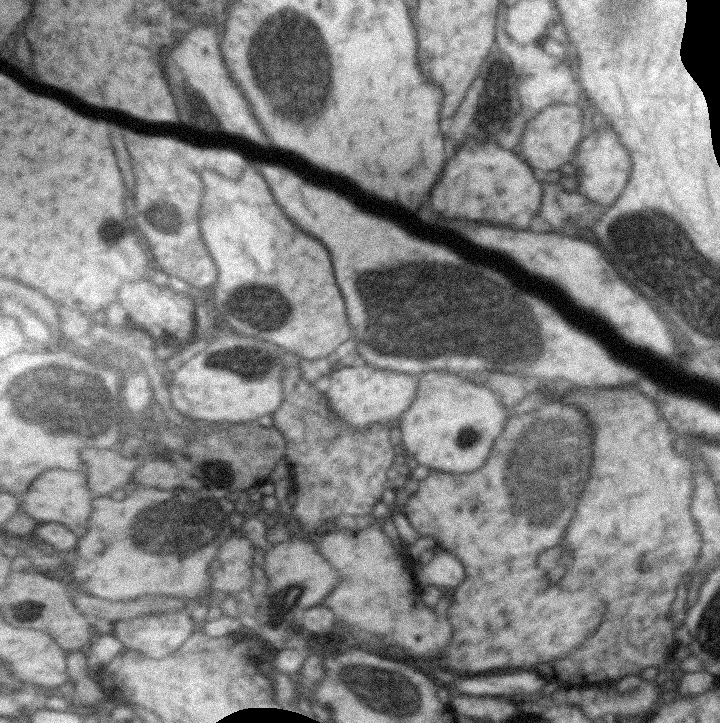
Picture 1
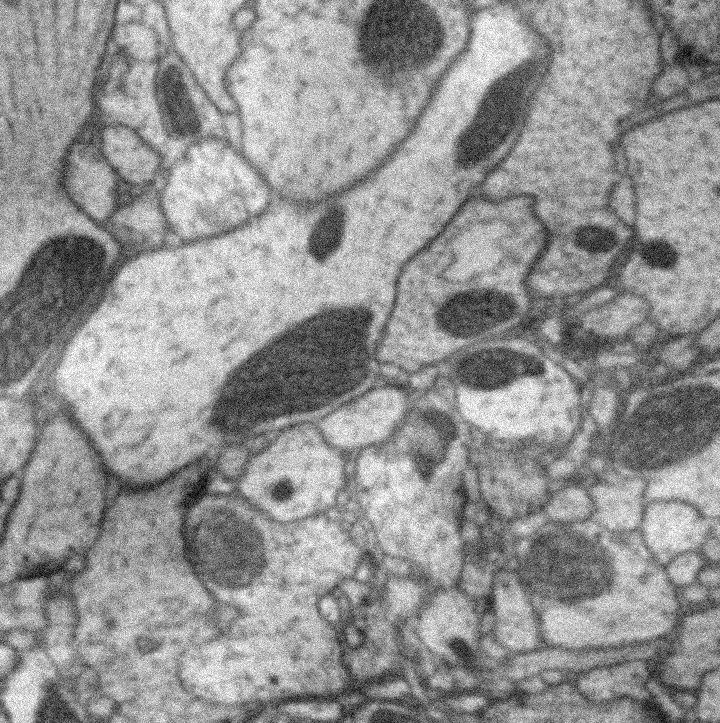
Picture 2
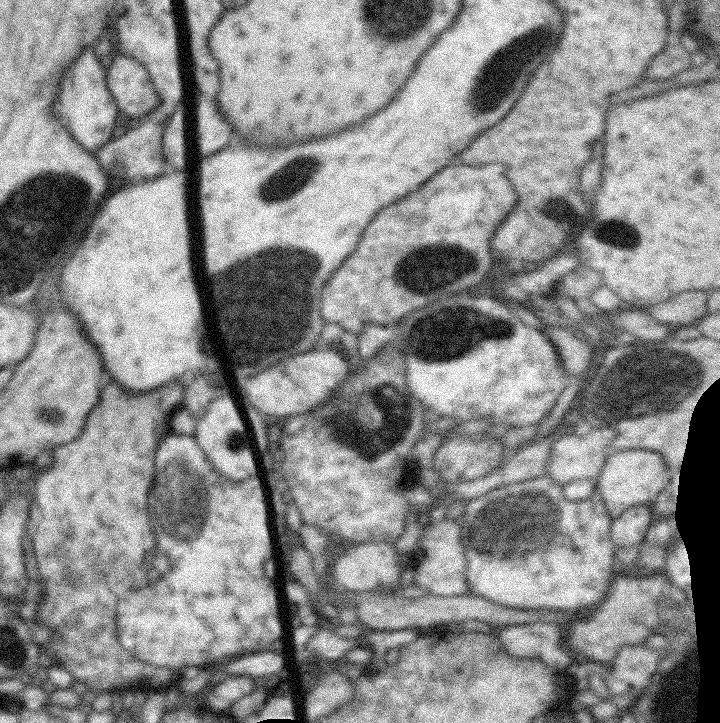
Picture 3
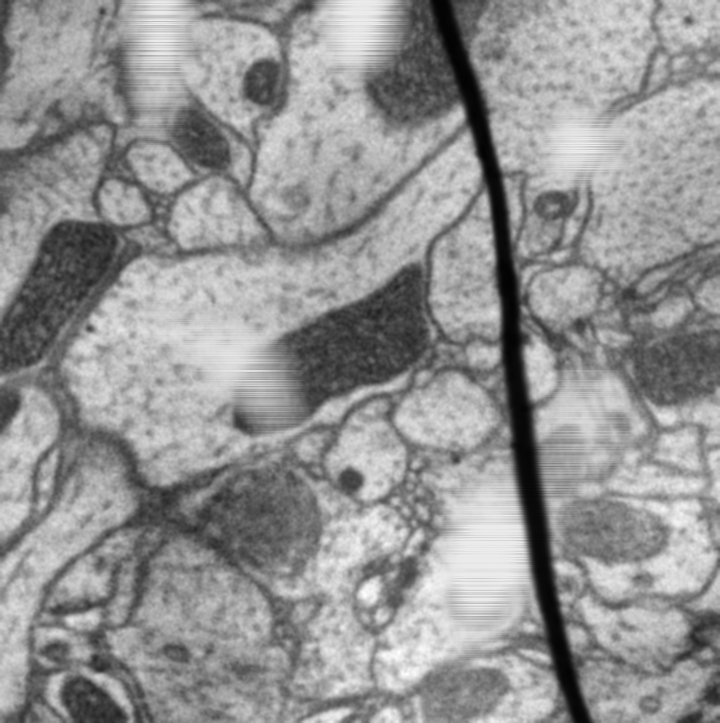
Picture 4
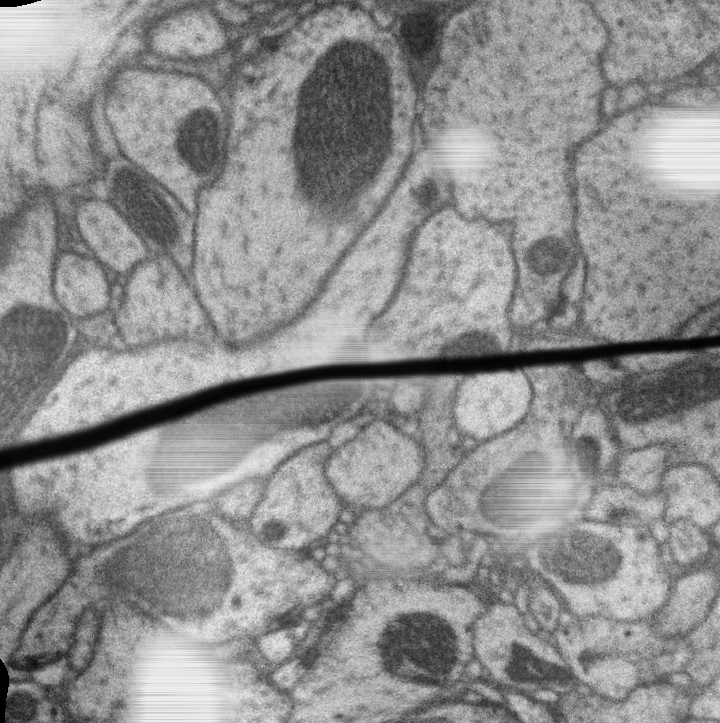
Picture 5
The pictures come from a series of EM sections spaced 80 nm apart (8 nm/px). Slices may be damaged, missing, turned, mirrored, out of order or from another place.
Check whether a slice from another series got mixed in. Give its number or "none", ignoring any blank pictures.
none

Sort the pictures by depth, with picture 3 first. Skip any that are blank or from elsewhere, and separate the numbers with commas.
3, 2, 1, 4, 5

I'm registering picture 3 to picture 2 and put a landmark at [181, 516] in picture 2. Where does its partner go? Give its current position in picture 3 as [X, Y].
[151, 441]

